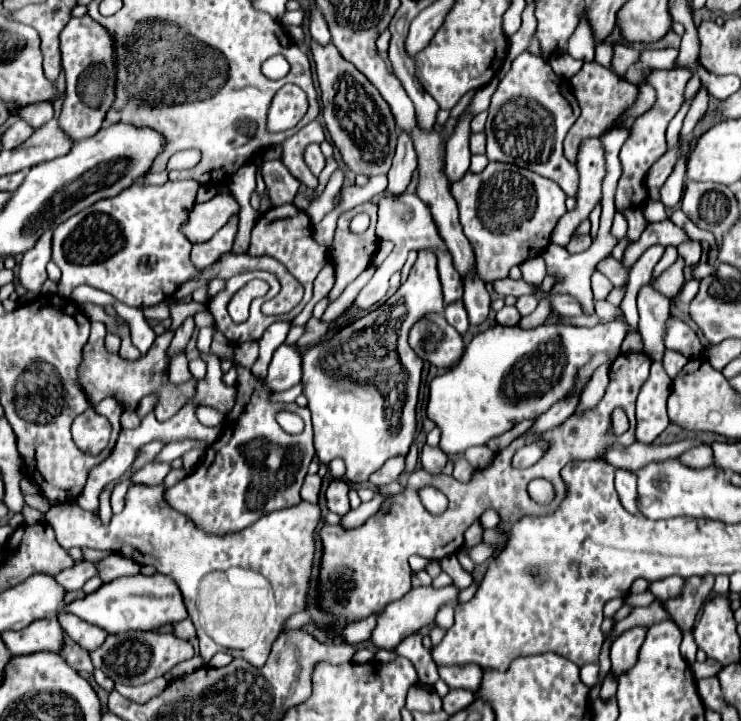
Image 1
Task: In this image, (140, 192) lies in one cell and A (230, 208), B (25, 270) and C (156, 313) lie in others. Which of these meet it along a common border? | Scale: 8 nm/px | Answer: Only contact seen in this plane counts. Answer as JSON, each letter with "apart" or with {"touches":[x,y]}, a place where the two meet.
{"A":{"touches":[185,222]},"B":{"touches":[50,244]},"C":{"touches":[155,304]}}

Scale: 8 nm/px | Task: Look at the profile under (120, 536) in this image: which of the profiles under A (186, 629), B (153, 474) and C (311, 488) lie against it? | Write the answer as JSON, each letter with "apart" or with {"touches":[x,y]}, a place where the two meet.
{"A":{"touches":[193,625]},"B":{"touches":[146,485]},"C":{"touches":[309,501]}}

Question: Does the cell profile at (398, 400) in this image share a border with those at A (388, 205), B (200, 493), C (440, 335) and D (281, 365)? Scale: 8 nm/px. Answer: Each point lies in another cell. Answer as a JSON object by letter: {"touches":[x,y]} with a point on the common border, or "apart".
{"A":{"touches":[425,248]},"B":{"touches":[312,430]},"C":{"touches":[412,327]},"D":{"touches":[301,365]}}

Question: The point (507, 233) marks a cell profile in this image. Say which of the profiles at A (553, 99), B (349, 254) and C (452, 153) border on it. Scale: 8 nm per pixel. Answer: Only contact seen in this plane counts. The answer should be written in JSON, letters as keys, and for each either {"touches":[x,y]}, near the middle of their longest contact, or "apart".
{"A":{"touches":[532,171]},"B":"apart","C":{"touches":[461,178]}}

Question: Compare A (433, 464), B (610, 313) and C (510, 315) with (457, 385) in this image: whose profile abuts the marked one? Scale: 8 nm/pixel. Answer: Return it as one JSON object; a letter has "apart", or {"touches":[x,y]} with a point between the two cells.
{"A":{"touches":[444,451]},"B":{"touches":[611,321]},"C":{"touches":[507,325]}}

